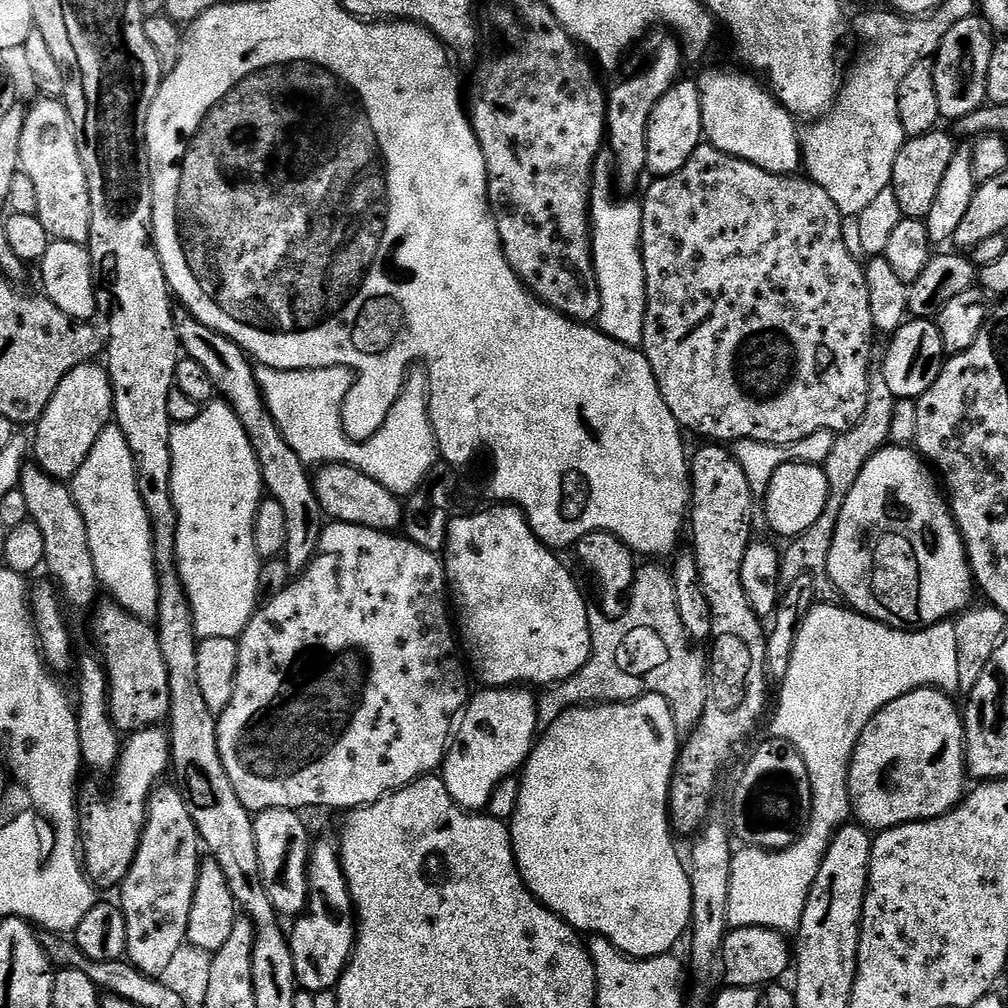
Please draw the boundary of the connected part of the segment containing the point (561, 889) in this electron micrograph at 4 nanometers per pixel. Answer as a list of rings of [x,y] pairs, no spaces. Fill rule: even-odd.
[[[640,696],[631,702],[618,704],[595,703],[591,706],[570,708],[543,729],[531,754],[528,756],[520,776],[518,810],[514,810],[510,821],[512,849],[524,884],[546,905],[555,916],[561,916],[570,927],[581,934],[605,936],[611,944],[627,956],[645,960],[651,956],[666,956],[680,940],[680,935],[689,931],[692,922],[692,877],[689,869],[680,861],[676,844],[672,841],[674,829],[670,823],[668,793],[672,790],[672,772],[676,768],[676,757],[682,747],[681,733],[676,731],[676,720],[672,717],[672,705],[665,696]]]

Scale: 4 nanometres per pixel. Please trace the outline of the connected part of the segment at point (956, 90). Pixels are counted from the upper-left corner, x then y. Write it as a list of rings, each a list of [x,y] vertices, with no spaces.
[[[983,15],[962,18],[950,26],[950,34],[942,38],[940,49],[934,57],[934,87],[938,90],[938,110],[945,121],[955,122],[985,107],[986,73],[990,70],[990,54],[994,54],[994,29]]]

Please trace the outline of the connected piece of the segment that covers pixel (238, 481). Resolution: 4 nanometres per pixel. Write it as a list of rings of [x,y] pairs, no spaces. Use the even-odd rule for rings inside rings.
[[[216,398],[201,407],[198,418],[194,422],[172,425],[172,437],[170,438],[170,450],[172,451],[172,497],[174,506],[180,521],[178,522],[178,534],[176,535],[176,567],[180,574],[180,581],[184,583],[186,594],[192,603],[194,610],[194,622],[196,623],[196,635],[201,640],[206,638],[230,638],[236,640],[246,630],[252,615],[258,607],[258,574],[262,563],[260,555],[254,550],[254,514],[258,510],[262,497],[265,495],[262,474],[258,466],[258,458],[250,446],[250,438],[242,426],[242,422],[234,414],[230,405],[223,399]]]

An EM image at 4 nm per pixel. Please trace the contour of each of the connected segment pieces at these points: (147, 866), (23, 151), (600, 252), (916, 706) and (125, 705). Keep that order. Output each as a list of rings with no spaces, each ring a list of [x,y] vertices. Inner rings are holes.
[[[157,787],[148,801],[148,820],[144,823],[138,854],[126,878],[118,885],[118,903],[126,918],[127,959],[140,972],[155,978],[166,970],[178,949],[189,943],[190,929],[194,924],[192,907],[195,904],[197,907],[198,889],[202,884],[202,841],[192,817],[192,809],[188,807],[187,799],[179,787],[164,787]]]
[[[40,98],[33,108],[26,111],[26,122],[22,126],[20,143],[20,171],[34,182],[34,191],[38,193],[38,210],[35,216],[46,226],[52,240],[74,242],[87,245],[90,238],[92,207],[90,206],[90,186],[86,182],[86,170],[78,154],[78,142],[74,138],[74,126],[70,122],[67,106],[56,98]]]
[[[604,158],[597,159],[592,173],[592,206],[590,215],[592,218],[592,260],[596,264],[596,277],[602,294],[602,310],[598,327],[610,338],[622,342],[626,346],[639,349],[644,342],[644,315],[646,314],[646,302],[648,291],[646,290],[646,278],[644,277],[644,259],[640,253],[640,231],[642,230],[642,207],[632,200],[611,200],[608,195],[614,188],[614,172]]]
[[[919,688],[910,694],[902,694],[902,698],[894,698],[894,702],[882,706],[882,710],[878,710],[878,714],[874,714],[874,718],[870,718],[870,722],[866,722],[866,726],[854,746],[854,754],[850,762],[850,774],[848,775],[848,789],[852,799],[852,810],[855,819],[863,827],[869,830],[883,830],[897,828],[899,824],[915,824],[922,820],[934,820],[937,816],[945,816],[964,799],[966,795],[966,787],[964,788],[964,780],[966,781],[964,718],[961,709],[959,707],[956,709],[956,704],[952,699],[953,697],[949,693],[941,692],[939,688]]]
[[[115,602],[101,603],[95,609],[92,632],[100,639],[99,655],[108,669],[108,705],[112,720],[121,733],[131,734],[144,728],[160,726],[168,719],[170,710],[170,678],[166,670],[166,658],[162,658],[162,646],[156,637],[155,627],[149,621],[140,620]]]

